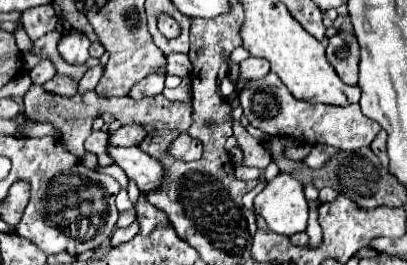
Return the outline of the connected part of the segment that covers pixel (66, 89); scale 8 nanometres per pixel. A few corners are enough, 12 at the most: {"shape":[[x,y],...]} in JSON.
{"shape":[[55,76],[43,88],[57,96],[73,96],[77,84],[69,76]]}

